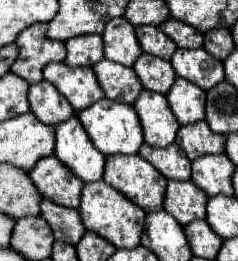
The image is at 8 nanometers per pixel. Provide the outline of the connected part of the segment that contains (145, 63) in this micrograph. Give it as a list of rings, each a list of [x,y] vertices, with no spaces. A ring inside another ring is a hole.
[[[146,53],[140,55],[140,59],[134,63],[132,69],[136,71],[144,89],[156,91],[162,95],[166,95],[170,91],[174,79],[176,79],[176,73],[174,73],[170,61],[162,61],[160,57],[146,55]]]

